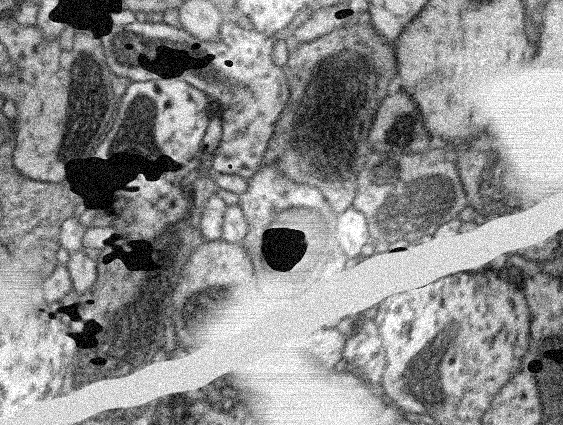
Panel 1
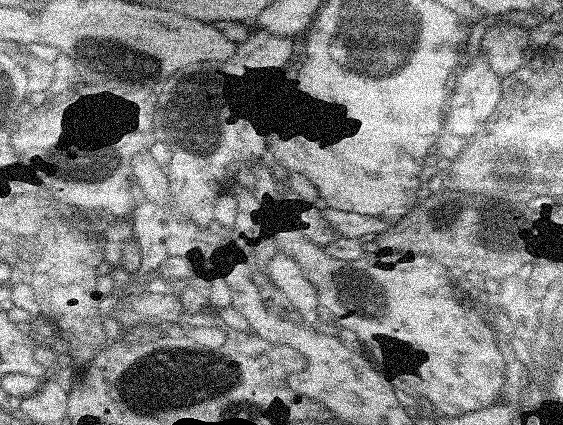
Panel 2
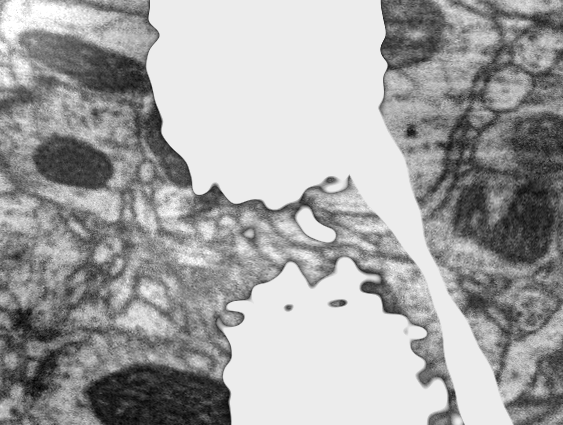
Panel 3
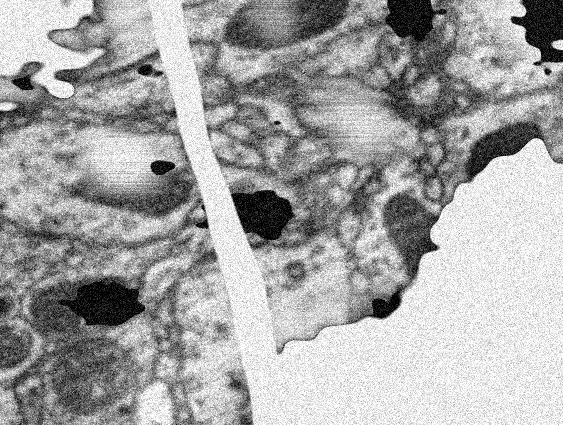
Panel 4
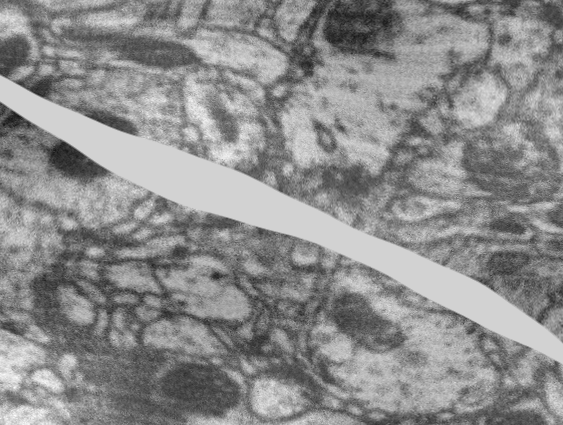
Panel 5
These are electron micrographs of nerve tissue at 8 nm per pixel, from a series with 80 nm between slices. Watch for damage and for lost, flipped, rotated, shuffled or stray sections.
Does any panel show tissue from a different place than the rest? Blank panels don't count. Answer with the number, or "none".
1

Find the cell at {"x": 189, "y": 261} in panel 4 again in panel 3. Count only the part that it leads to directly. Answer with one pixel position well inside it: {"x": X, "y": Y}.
{"x": 361, "y": 225}

